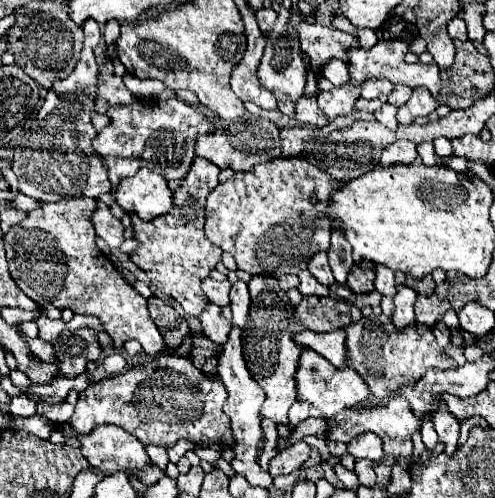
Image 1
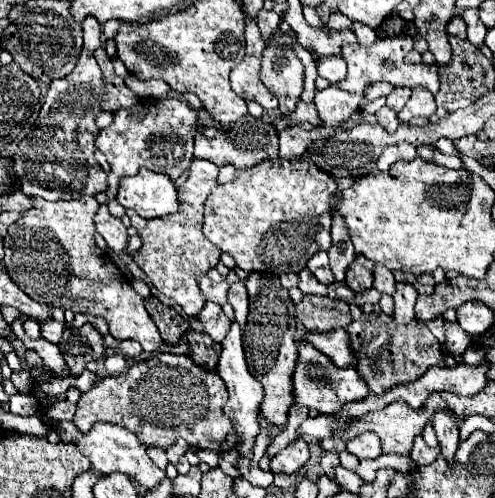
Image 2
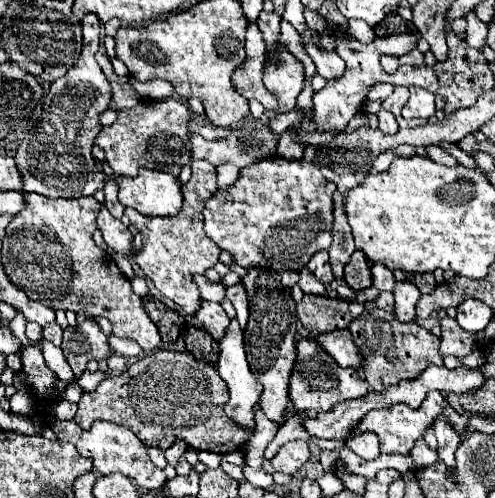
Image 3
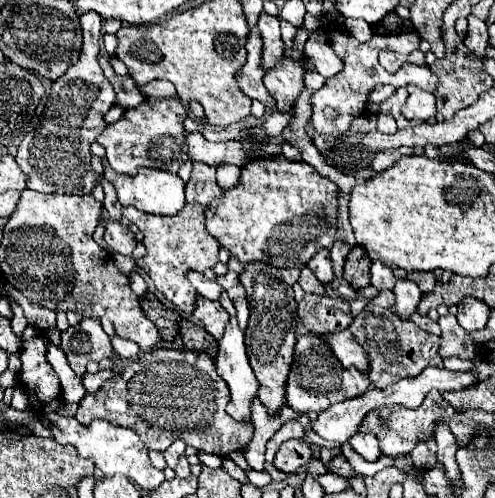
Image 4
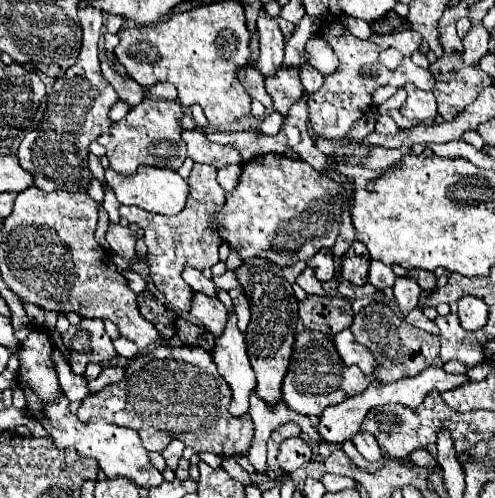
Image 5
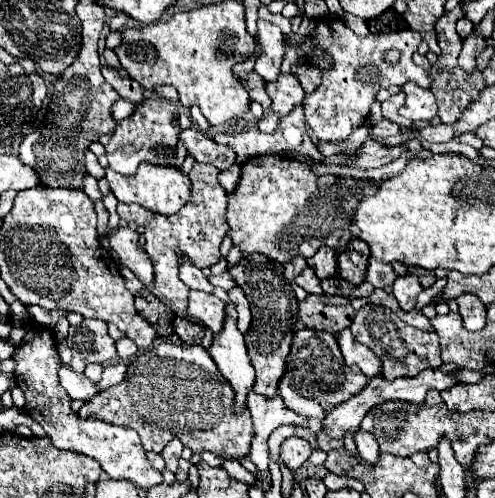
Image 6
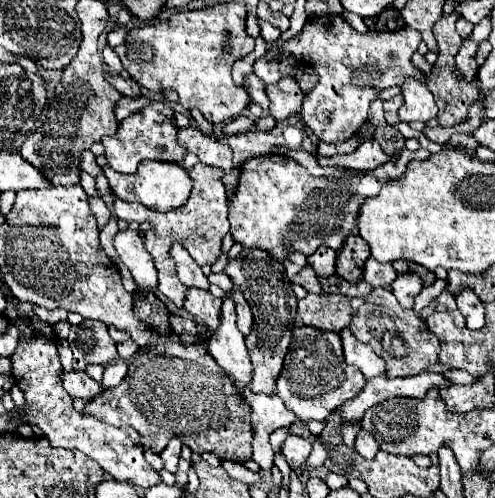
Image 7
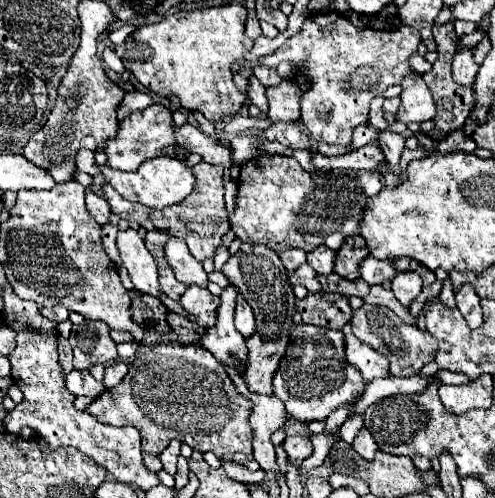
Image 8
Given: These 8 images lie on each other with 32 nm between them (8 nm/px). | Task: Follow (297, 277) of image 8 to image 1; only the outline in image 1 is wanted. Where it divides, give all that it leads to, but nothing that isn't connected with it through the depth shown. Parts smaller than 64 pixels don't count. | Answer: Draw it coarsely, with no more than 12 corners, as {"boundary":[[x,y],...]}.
{"boundary":[[308,270],[298,274],[298,290],[302,296],[328,296]]}

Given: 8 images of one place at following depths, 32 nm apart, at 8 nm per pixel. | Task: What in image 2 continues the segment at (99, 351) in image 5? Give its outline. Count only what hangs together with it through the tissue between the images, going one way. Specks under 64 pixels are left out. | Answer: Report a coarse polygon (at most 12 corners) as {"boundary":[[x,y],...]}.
{"boundary":[[90,324],[64,330],[58,348],[72,376],[106,350]]}

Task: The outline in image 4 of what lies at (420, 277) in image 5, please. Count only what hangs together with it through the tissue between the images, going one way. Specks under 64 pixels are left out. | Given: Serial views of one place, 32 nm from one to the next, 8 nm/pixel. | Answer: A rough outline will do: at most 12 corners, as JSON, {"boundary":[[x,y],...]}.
{"boundary":[[394,270],[396,278],[406,278],[418,284],[424,294],[436,286],[434,272]]}

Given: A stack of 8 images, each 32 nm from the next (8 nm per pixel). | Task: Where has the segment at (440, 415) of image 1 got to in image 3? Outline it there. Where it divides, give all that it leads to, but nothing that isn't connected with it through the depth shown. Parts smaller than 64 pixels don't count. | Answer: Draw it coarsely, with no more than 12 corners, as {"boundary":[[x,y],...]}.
{"boundary":[[438,416],[432,428],[438,456],[454,472],[454,452],[460,444],[456,430]]}

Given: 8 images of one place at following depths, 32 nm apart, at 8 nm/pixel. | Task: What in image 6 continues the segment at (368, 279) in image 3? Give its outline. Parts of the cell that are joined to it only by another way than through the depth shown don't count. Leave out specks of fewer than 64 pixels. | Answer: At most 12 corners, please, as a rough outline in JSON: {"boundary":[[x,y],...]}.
{"boundary":[[354,238],[338,254],[338,272],[354,286],[366,278],[368,244]]}

